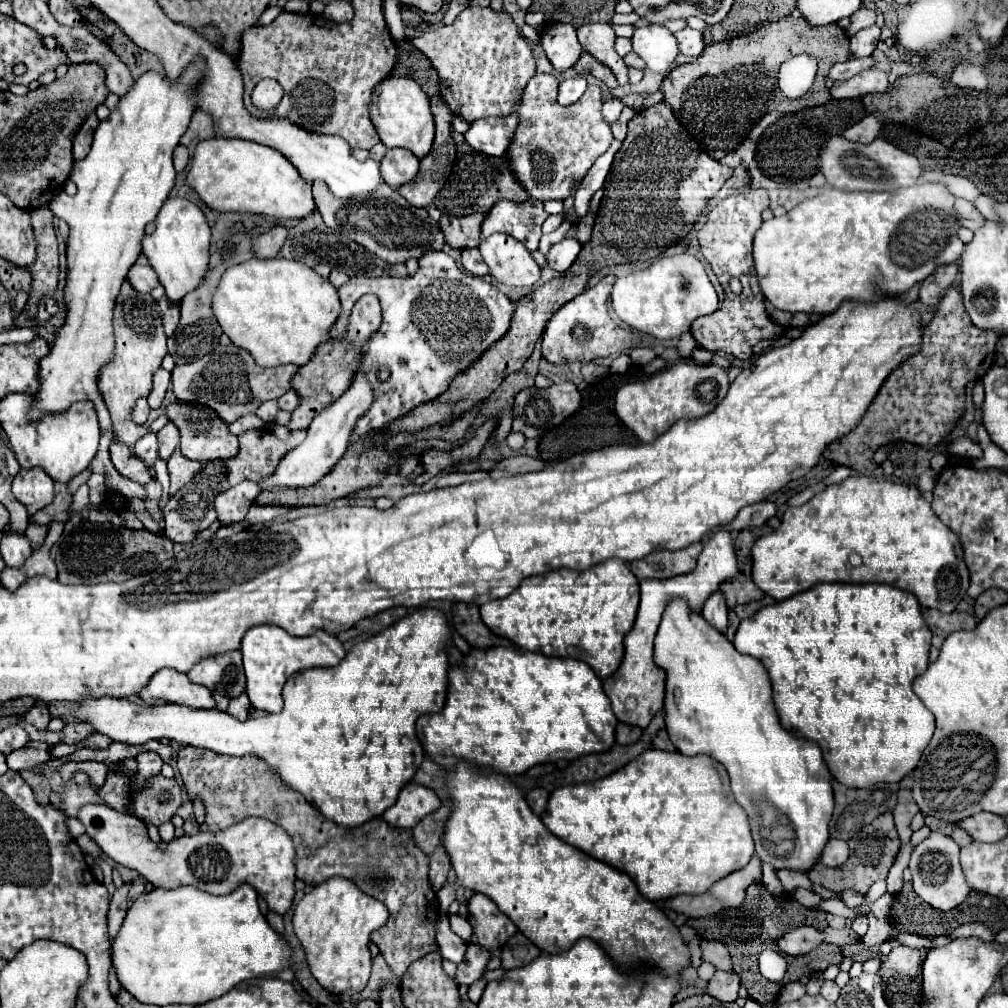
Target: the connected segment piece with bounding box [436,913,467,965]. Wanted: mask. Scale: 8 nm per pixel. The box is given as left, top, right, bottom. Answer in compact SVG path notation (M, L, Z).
M440 913L440 915L438 915L436 941L438 941L440 953L444 960L452 961L456 965L463 961L467 943L448 927L448 917L446 917L446 913Z

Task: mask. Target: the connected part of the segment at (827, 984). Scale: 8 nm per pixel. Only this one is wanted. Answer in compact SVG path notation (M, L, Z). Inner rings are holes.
M824 981L822 989L820 989L820 995L828 1001L836 1001L838 999L838 993L840 993L840 987L834 983L834 981Z

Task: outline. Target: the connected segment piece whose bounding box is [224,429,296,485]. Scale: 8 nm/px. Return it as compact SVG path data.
M268 429L246 431L238 435L238 441L240 453L234 459L224 461L230 485L236 485L244 479L260 481L260 477L270 477L284 453L296 446L295 440L276 439Z

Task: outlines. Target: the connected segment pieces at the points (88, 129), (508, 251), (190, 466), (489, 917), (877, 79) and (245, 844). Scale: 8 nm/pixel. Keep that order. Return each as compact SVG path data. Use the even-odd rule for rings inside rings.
M92 113L92 115L84 121L84 125L82 125L80 131L76 133L76 137L74 137L74 159L76 159L76 161L78 161L78 159L84 159L86 153L90 151L92 135L94 135L96 127L98 127L98 117Z
M494 233L492 237L480 241L478 249L496 283L508 287L532 287L540 279L538 263L514 237Z
M176 449L172 453L172 457L168 459L168 473L170 473L170 495L174 495L178 489L182 489L188 481L192 481L192 477L200 471L202 463L186 459L180 449Z
M474 893L470 897L468 921L474 929L470 943L480 945L488 951L502 947L508 941L508 937L512 937L512 933L518 931L516 925L512 925L512 921L504 913L500 913L496 903L492 903L492 899L484 897L482 893Z
M872 67L864 73L858 73L852 79L836 81L830 87L832 99L852 99L868 93L884 93L888 89L888 75L878 67Z
M86 805L80 809L78 819L84 823L86 833L98 843L98 847L116 863L138 871L148 883L162 889L176 889L192 885L212 895L232 893L238 885L252 885L258 895L266 895L268 907L284 915L294 899L294 845L278 825L264 821L262 817L248 817L226 831L196 833L172 839L170 843L156 845L146 831L146 825L134 817L120 813L106 805Z

